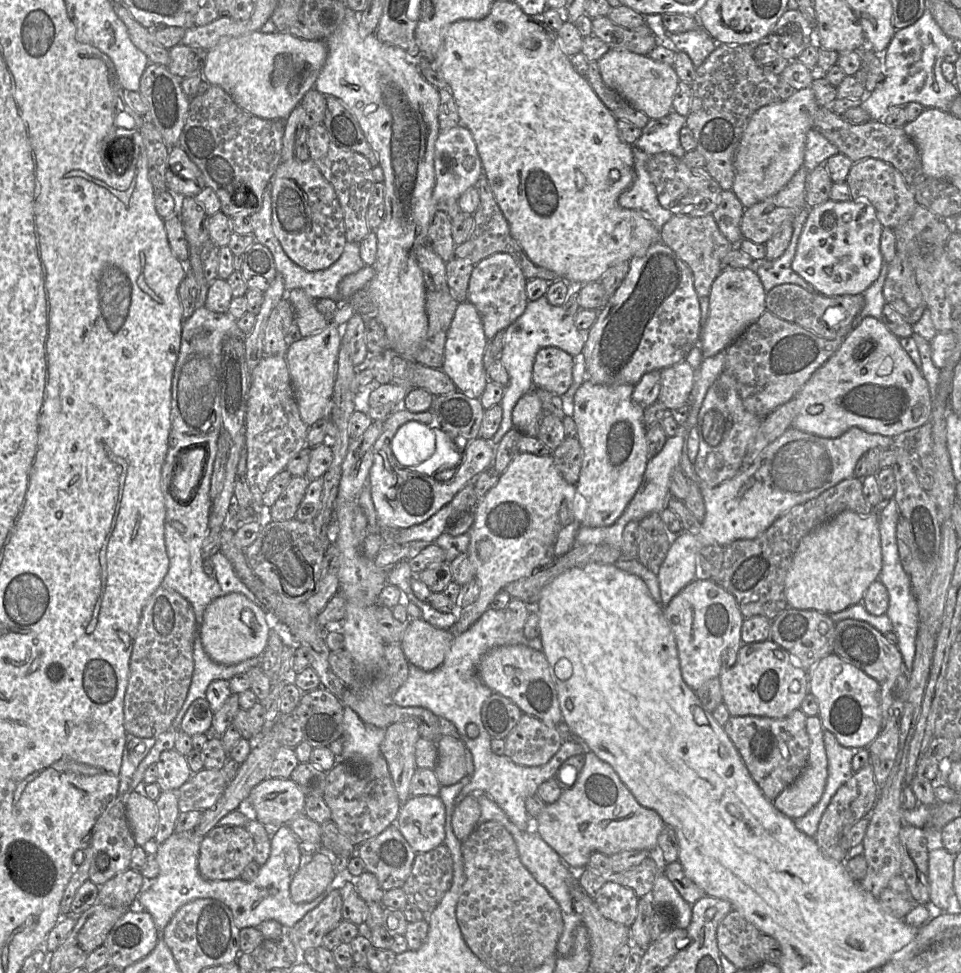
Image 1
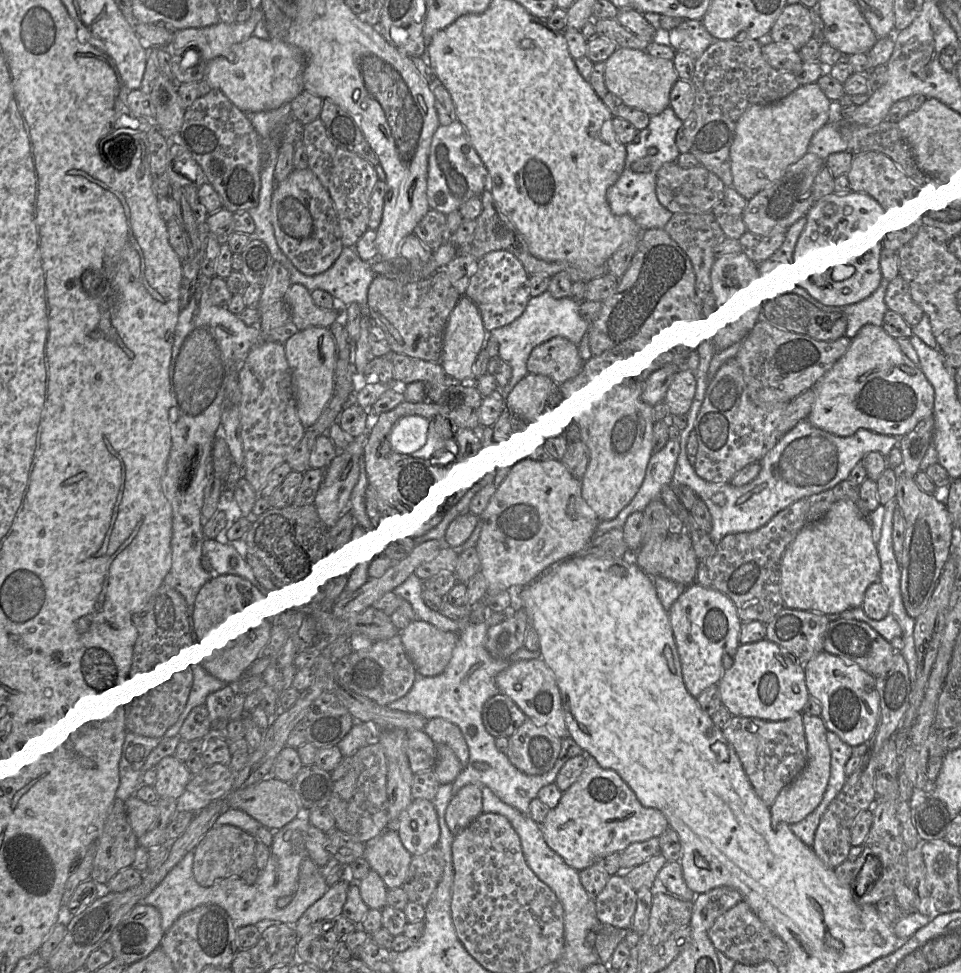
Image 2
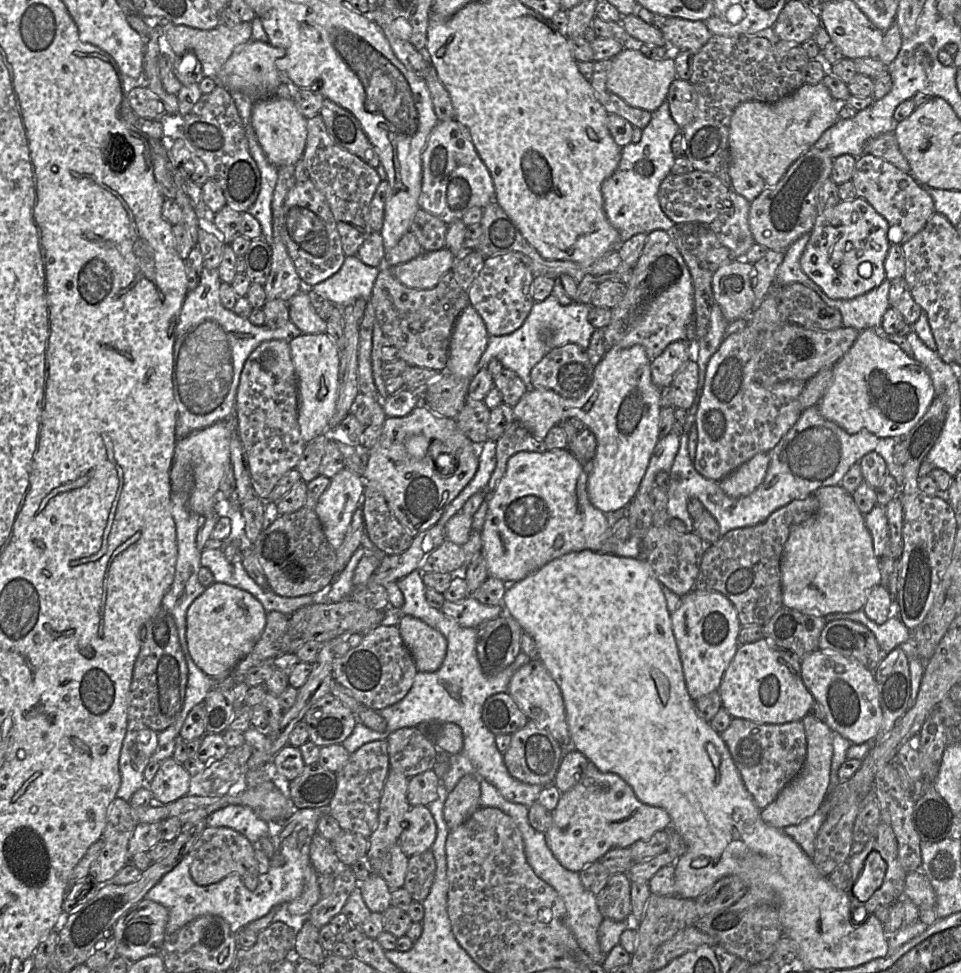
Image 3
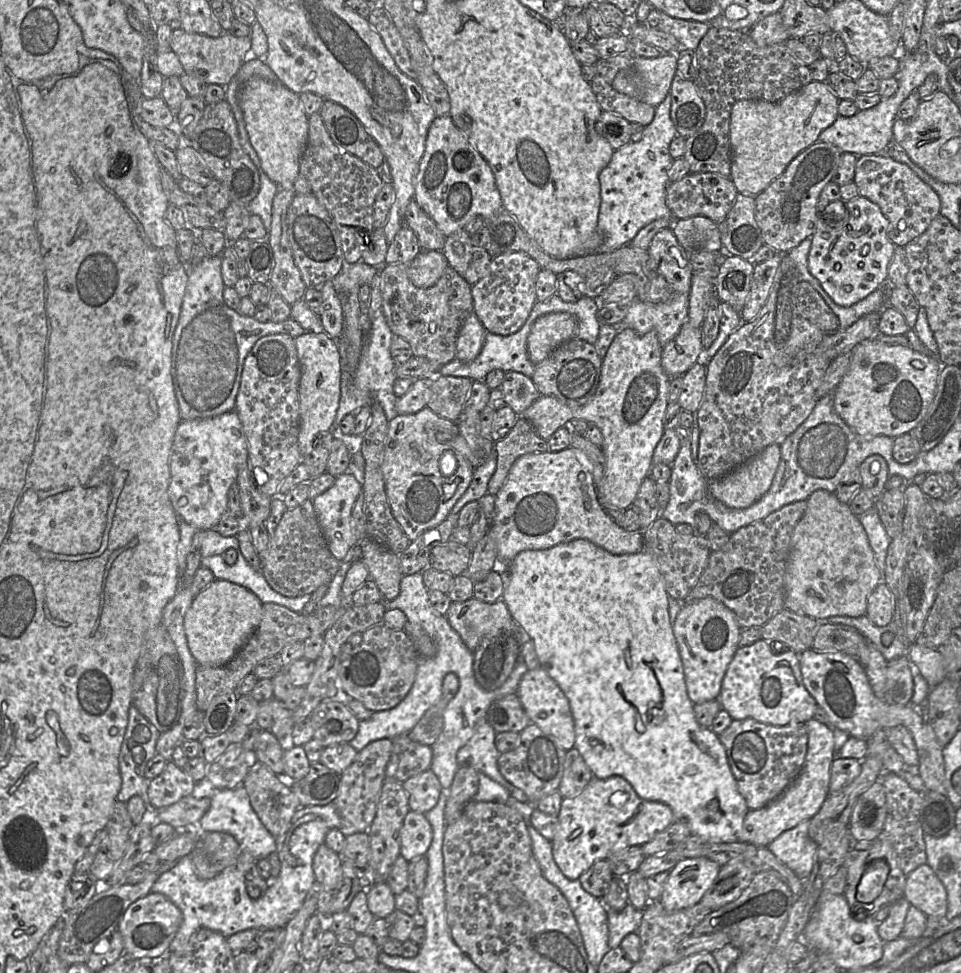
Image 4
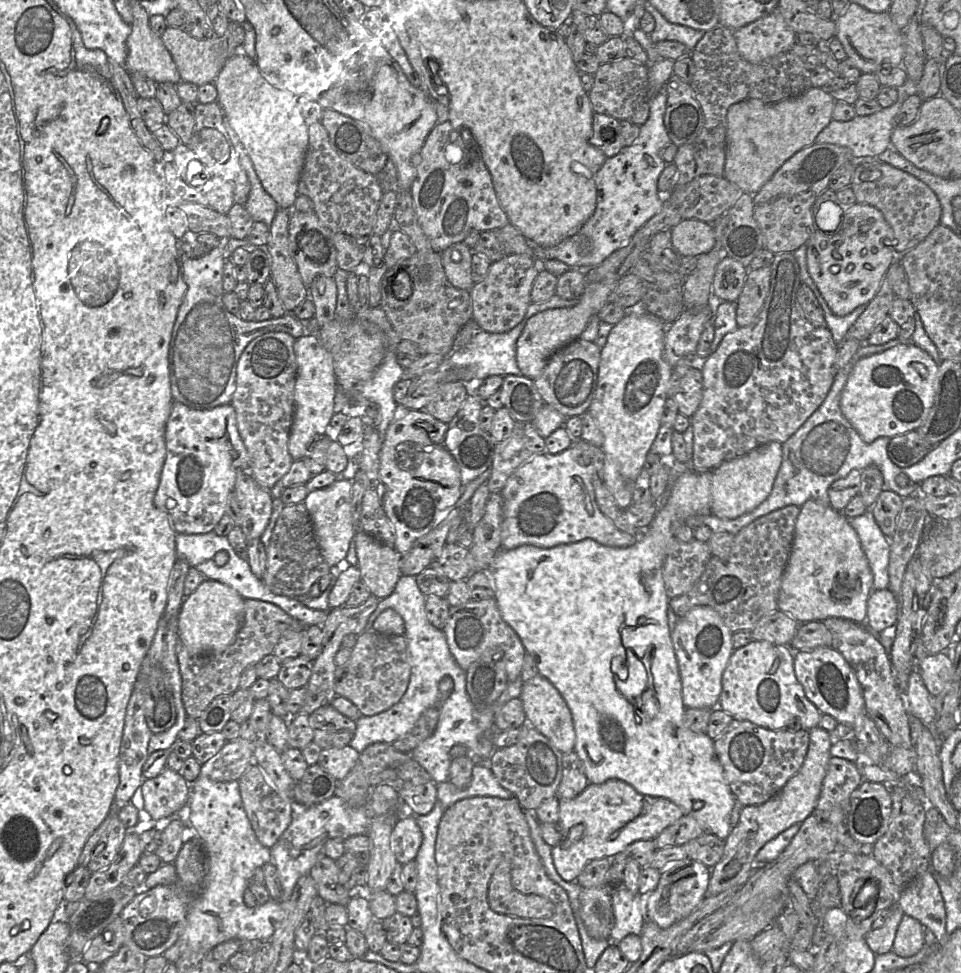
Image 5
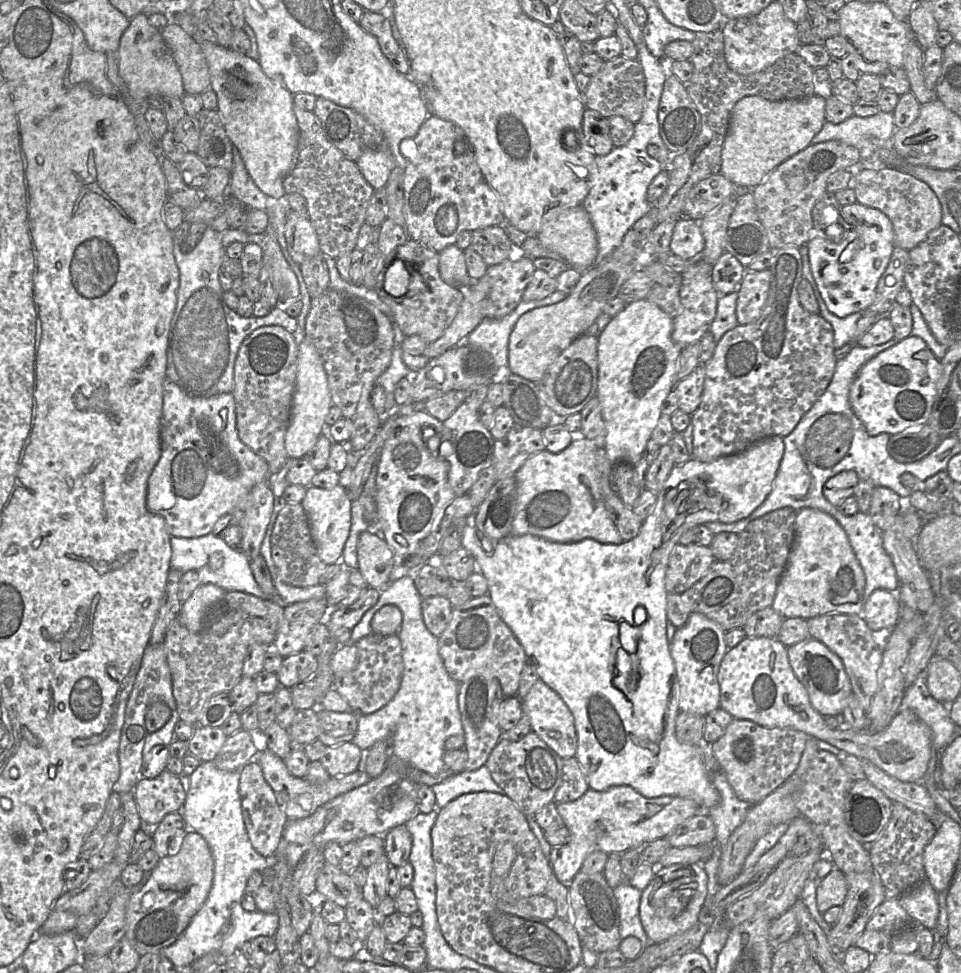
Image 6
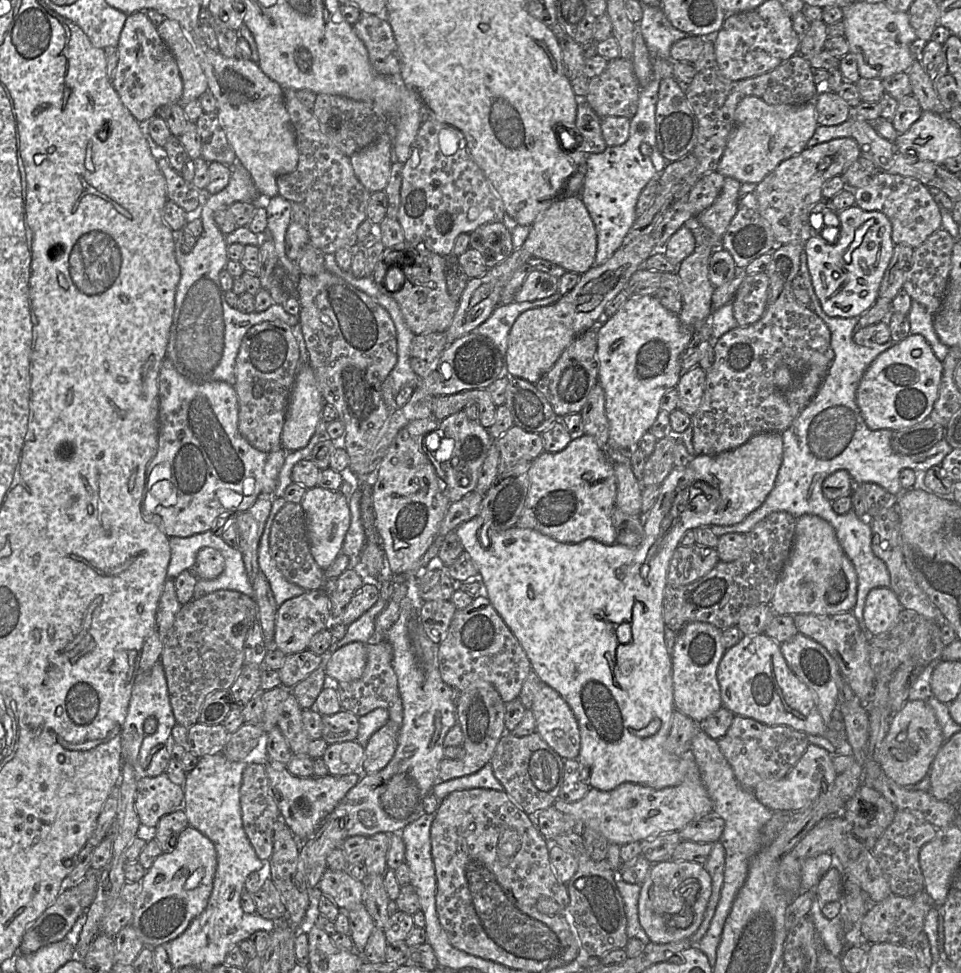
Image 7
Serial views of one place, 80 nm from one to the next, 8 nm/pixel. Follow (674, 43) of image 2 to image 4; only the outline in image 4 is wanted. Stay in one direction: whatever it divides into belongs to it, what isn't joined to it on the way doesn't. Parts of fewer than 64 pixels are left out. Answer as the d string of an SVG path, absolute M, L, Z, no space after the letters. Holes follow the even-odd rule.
M660 13L657 29L672 35L679 44L679 49L695 50L710 28L709 23L672 18Z

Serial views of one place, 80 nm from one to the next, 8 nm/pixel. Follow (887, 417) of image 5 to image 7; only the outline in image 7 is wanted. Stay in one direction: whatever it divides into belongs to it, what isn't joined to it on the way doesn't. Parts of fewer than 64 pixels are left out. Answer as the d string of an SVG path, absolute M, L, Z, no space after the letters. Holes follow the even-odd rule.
M910 334L881 353L863 375L856 393L857 404L871 430L898 431L922 422L938 398L942 363L920 334Z

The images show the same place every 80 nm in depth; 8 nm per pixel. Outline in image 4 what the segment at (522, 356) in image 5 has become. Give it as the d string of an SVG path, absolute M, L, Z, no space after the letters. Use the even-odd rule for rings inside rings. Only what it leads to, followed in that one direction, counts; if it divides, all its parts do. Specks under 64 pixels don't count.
M567 312L548 313L538 317L527 339L527 352L534 365L541 363L555 348L575 338L577 319Z

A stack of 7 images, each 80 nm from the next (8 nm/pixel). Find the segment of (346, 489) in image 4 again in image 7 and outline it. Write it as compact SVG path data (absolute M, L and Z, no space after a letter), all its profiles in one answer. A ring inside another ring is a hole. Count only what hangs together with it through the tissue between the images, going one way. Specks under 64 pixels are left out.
M319 486L309 488L300 503L306 518L311 554L317 565L325 572L338 555L350 525L350 510L346 497L338 491L331 491Z

